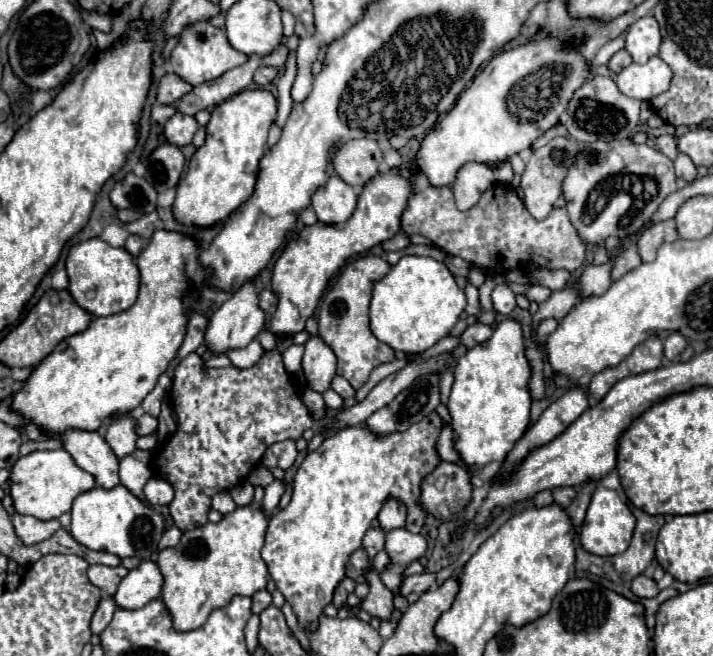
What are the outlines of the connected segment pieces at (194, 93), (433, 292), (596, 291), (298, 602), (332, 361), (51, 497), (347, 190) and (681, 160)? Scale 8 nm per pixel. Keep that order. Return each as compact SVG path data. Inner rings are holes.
M278 46L272 54L264 56L264 58L250 58L246 64L242 64L240 68L228 70L226 74L222 74L216 80L204 82L200 86L194 86L186 96L182 96L180 100L176 100L172 106L182 112L182 114L190 114L194 116L200 110L206 110L210 106L216 106L232 96L236 96L238 92L242 92L246 86L250 86L252 76L256 72L256 68L260 66L276 66L276 68L284 68L284 62L288 58L288 50L286 46Z
M402 256L392 270L374 284L370 326L374 336L390 348L420 354L448 336L466 308L466 296L444 262L426 256Z
M610 258L608 264L602 264L602 266L594 266L594 264L586 266L584 274L578 280L582 298L584 296L600 296L600 294L604 294L608 290L608 286L612 284L610 268L612 268L612 258Z
M436 412L424 416L420 424L412 424L408 432L396 432L396 436L388 436L388 440L376 440L376 436L368 436L364 428L350 426L324 440L320 448L310 452L300 464L294 476L290 504L276 516L272 516L268 524L262 560L266 562L276 588L284 594L286 602L296 612L298 624L306 634L318 628L318 618L322 616L324 606L332 602L336 586L346 576L346 562L350 560L352 552L362 546L366 530L372 526L382 504L388 498L400 498L408 506L406 530L420 532L424 524L424 508L420 508L420 480L440 464L440 456L434 448L440 430L442 420Z
M312 336L306 342L302 370L312 390L322 394L330 388L330 382L336 376L336 356L332 348L320 340L320 336Z
M64 448L20 456L10 470L10 498L14 512L36 516L40 520L60 518L64 512L70 512L74 498L82 492L92 490L94 486L94 478L78 468L74 458Z
M330 176L326 186L318 188L312 196L312 208L320 222L338 224L352 216L356 208L356 192L338 176Z
M678 154L678 158L674 160L674 170L676 170L676 176L684 178L686 182L692 182L696 178L696 166L692 164L692 160L686 156L686 154Z

